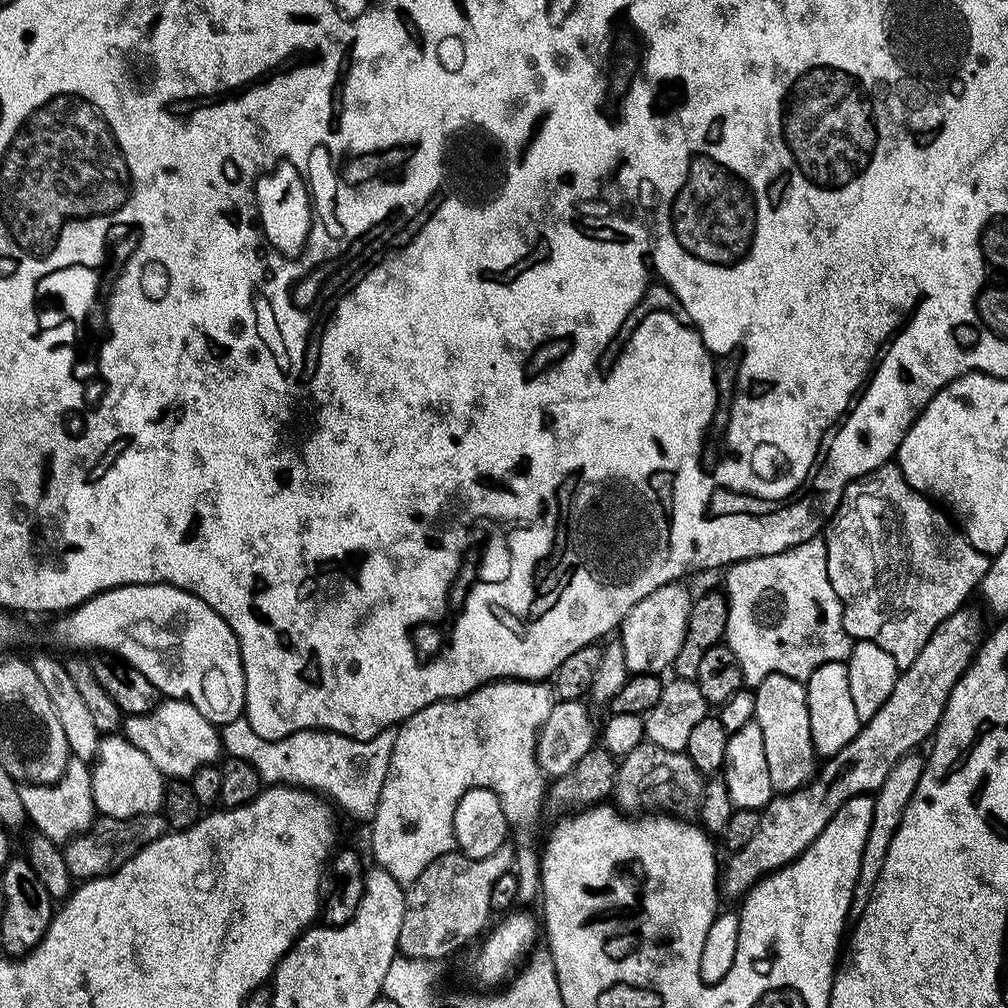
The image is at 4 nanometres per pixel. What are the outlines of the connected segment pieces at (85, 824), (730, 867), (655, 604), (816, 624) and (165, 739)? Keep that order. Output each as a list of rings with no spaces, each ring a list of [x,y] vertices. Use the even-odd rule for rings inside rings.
[[[69,766],[60,780],[52,784],[19,785],[27,823],[53,843],[63,846],[74,836],[86,831],[97,819],[96,803],[92,797],[92,774],[87,767]]]
[[[972,606],[959,608],[946,618],[946,622],[937,626],[926,646],[922,646],[922,654],[918,654],[918,658],[914,658],[914,662],[907,664],[897,675],[890,696],[879,706],[878,712],[869,721],[861,723],[857,736],[837,753],[829,755],[804,787],[787,794],[773,795],[772,801],[760,812],[754,838],[739,852],[729,855],[725,864],[723,861],[718,876],[718,888],[723,895],[725,892],[730,899],[739,901],[768,873],[797,860],[810,842],[826,830],[845,802],[855,796],[875,794],[897,762],[906,753],[917,751],[921,747],[919,744],[924,739],[925,743],[935,733],[960,675],[980,651],[983,628],[979,614]]]
[[[683,583],[667,584],[655,588],[638,606],[625,614],[618,629],[618,639],[625,651],[626,666],[629,673],[639,674],[650,672],[663,673],[663,668],[671,669],[675,662],[678,650],[682,649],[683,639],[686,638],[687,620],[693,603],[693,593],[684,589]]]
[[[823,539],[807,540],[778,554],[739,560],[723,576],[722,588],[728,600],[728,621],[723,639],[737,658],[745,685],[758,685],[770,674],[786,674],[795,680],[807,681],[824,663],[847,661],[854,641],[846,634],[842,602],[838,594],[834,594],[834,586],[830,586],[830,574],[826,574]]]
[[[165,699],[156,705],[153,712],[127,717],[123,721],[122,732],[166,778],[191,778],[199,768],[216,764],[222,756],[217,725],[198,714],[188,700]]]

